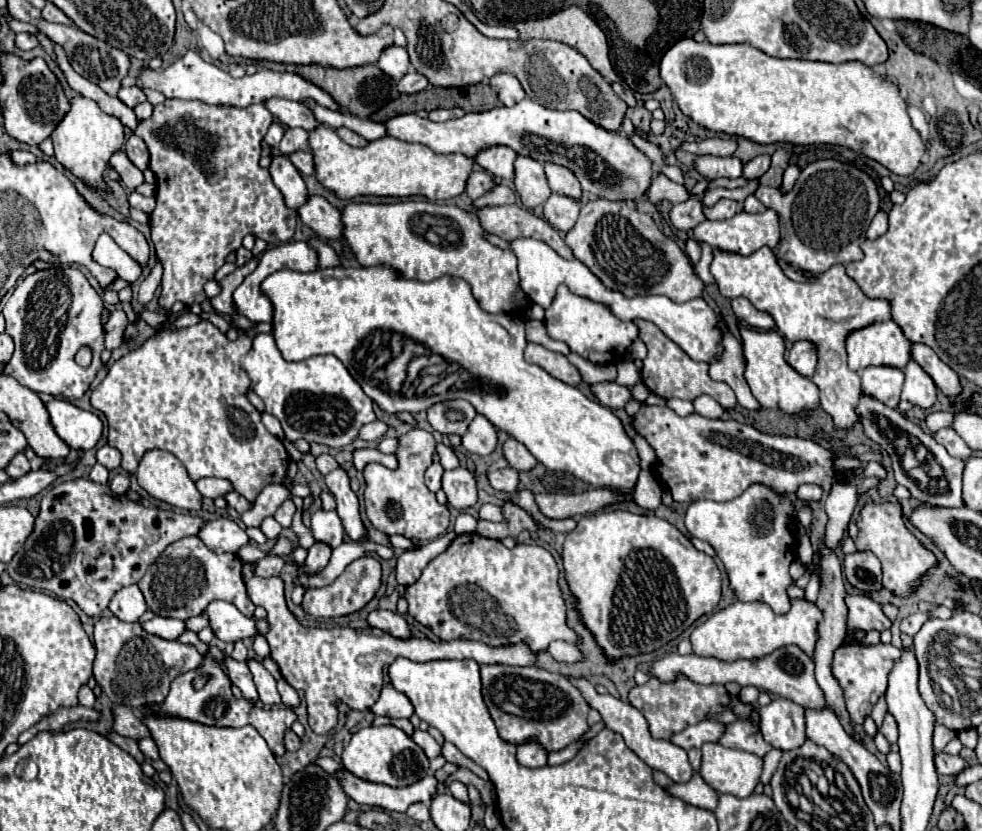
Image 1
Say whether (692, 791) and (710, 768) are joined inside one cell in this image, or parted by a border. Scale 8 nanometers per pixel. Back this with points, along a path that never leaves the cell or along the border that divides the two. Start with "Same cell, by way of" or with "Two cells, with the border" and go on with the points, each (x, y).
Two cells, with the border (699, 771), (703, 780), (715, 792), (718, 792), (719, 795)

